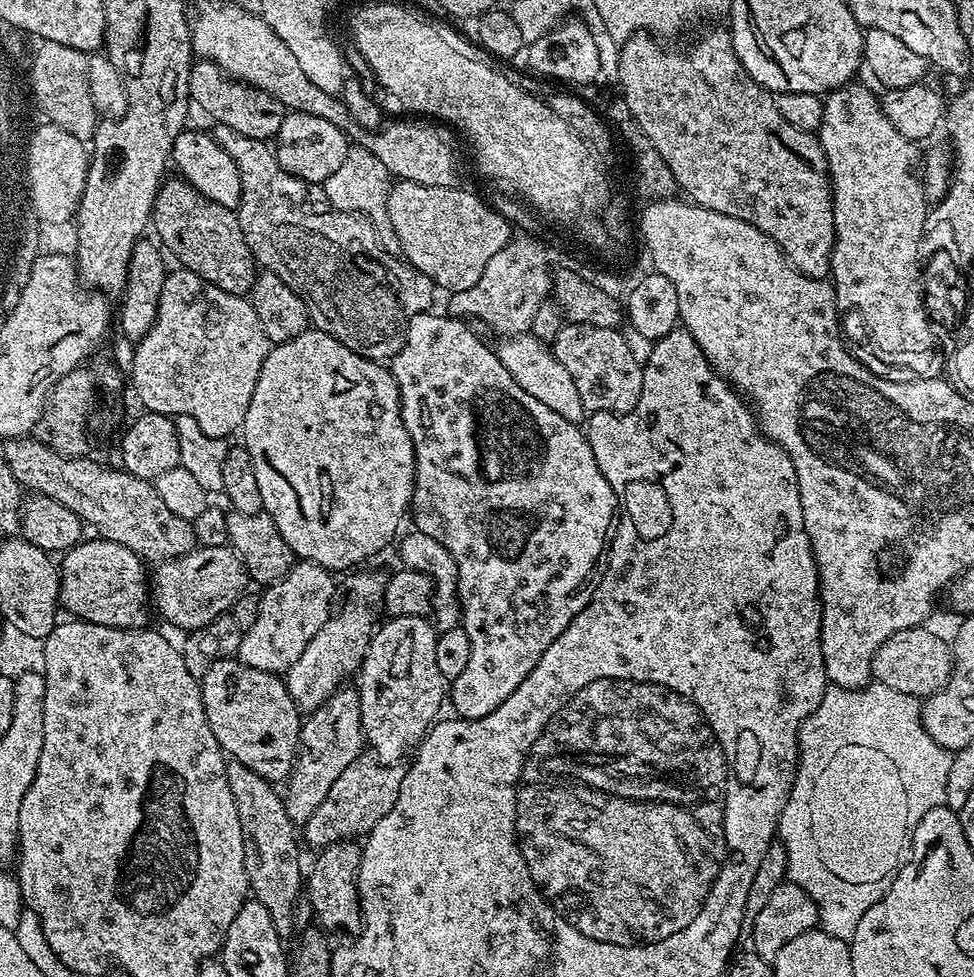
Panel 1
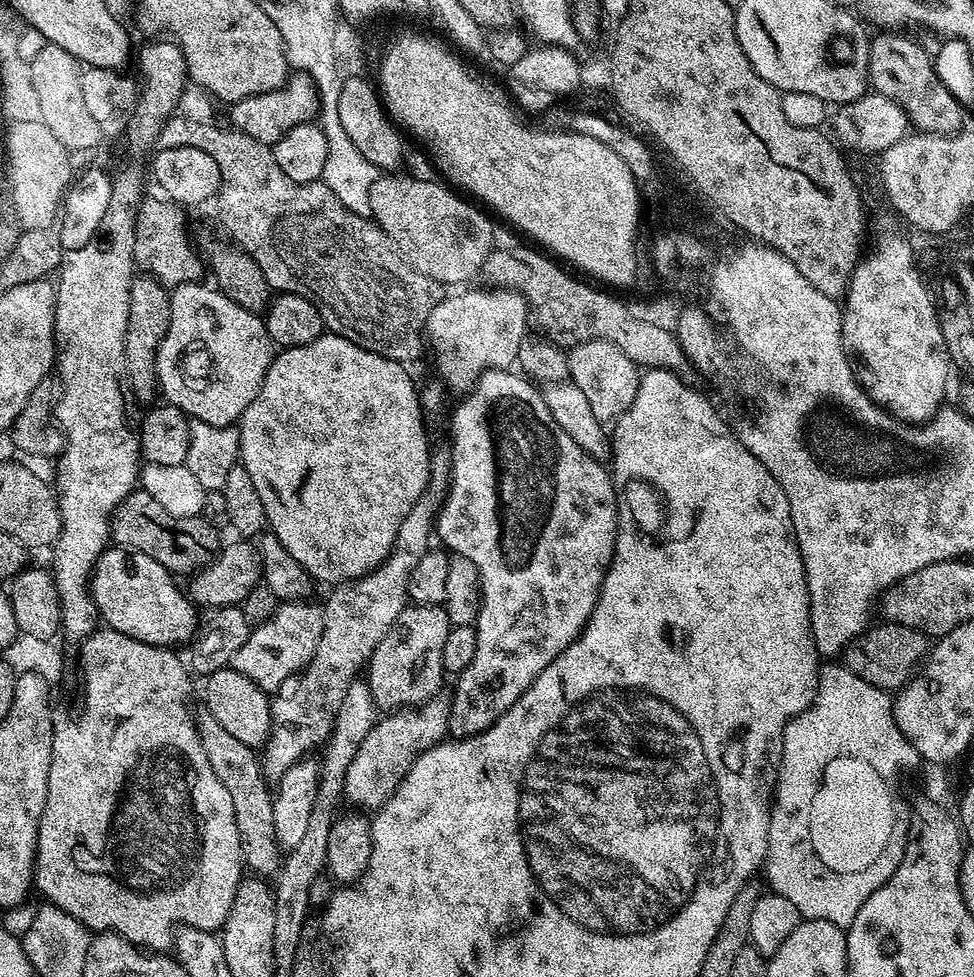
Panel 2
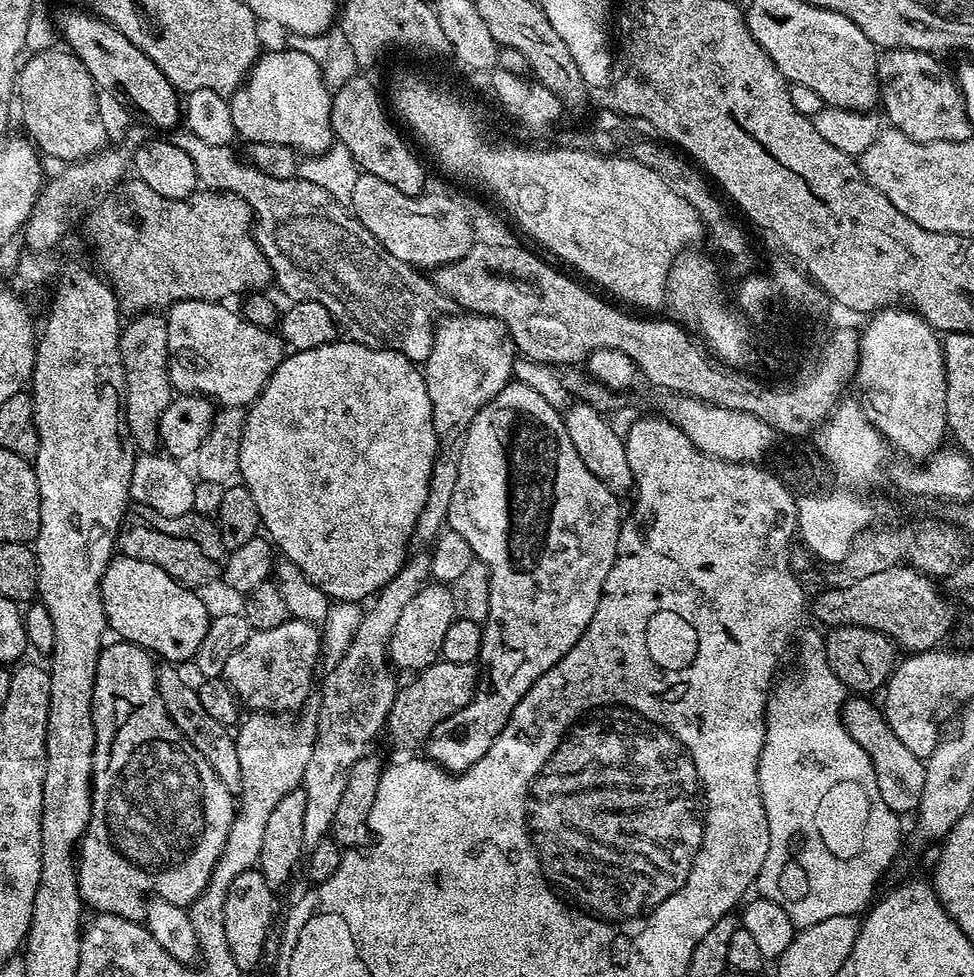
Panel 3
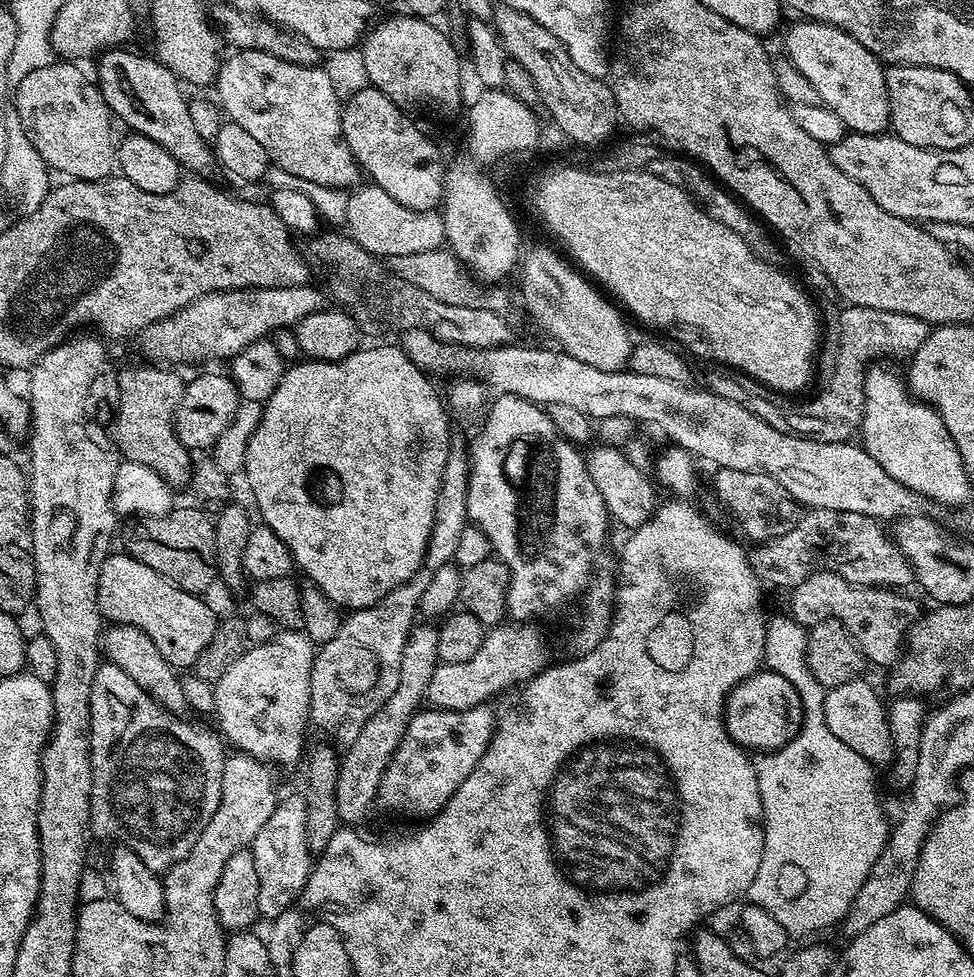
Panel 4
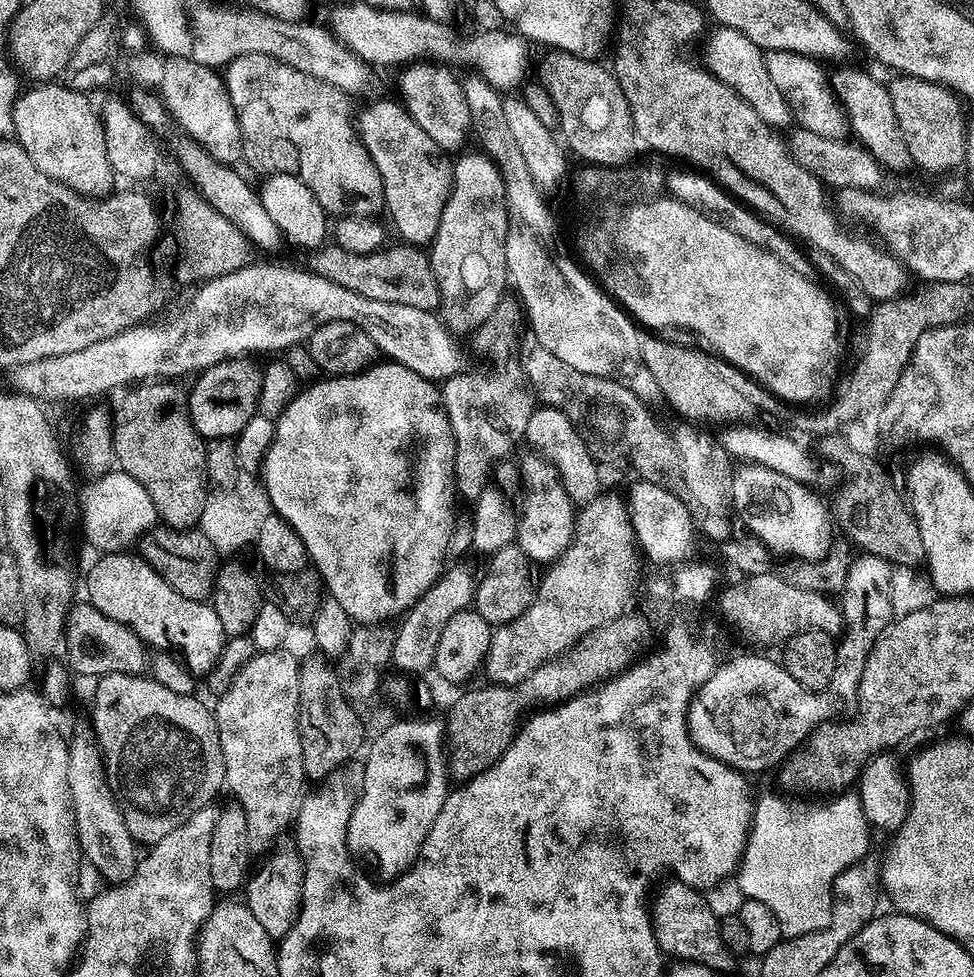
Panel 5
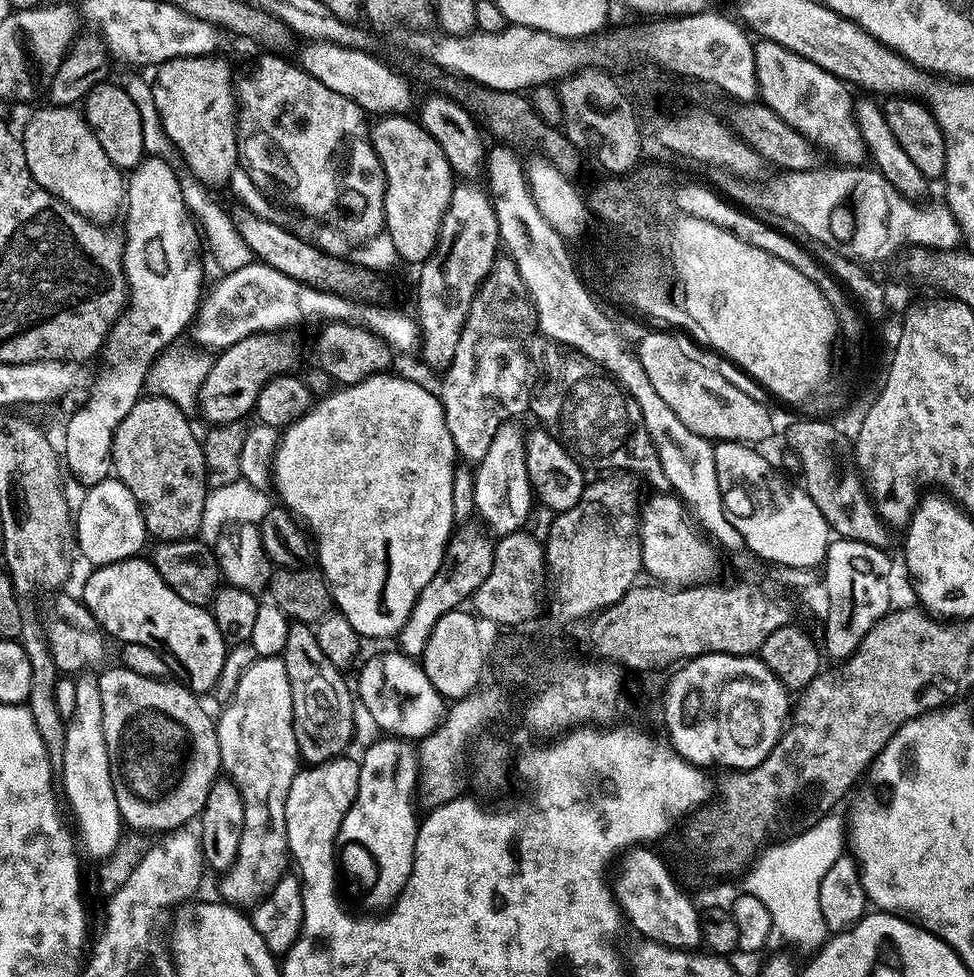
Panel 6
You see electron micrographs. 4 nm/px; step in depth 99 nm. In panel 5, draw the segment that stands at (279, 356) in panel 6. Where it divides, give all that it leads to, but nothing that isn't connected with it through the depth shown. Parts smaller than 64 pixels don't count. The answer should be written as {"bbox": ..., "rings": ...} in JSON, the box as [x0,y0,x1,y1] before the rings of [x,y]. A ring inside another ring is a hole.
{"bbox":[187,358,261,441],"rings":[[[237,358],[234,360],[223,360],[214,366],[204,369],[195,377],[196,380],[192,384],[192,389],[187,389],[188,397],[188,417],[192,419],[194,430],[198,430],[198,434],[204,437],[205,441],[223,440],[225,438],[234,438],[242,430],[242,426],[246,426],[246,422],[250,422],[250,418],[257,415],[258,401],[260,398],[260,373],[261,369],[256,368],[256,364],[252,358]]]}

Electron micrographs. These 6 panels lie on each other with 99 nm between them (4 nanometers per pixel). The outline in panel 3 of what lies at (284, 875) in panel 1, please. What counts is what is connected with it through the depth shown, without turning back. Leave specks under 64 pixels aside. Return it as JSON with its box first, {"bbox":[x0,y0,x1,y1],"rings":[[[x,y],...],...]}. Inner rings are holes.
{"bbox":[156,664,241,789],"rings":[[[164,664],[157,669],[156,689],[162,698],[166,712],[171,721],[179,728],[179,732],[194,746],[196,750],[208,762],[211,769],[218,774],[218,778],[230,789],[237,789],[240,784],[241,771],[238,763],[238,752],[235,735],[231,729],[216,718],[211,717],[202,707],[201,699],[198,698],[196,688],[189,685],[185,678],[174,668],[173,665]]]}

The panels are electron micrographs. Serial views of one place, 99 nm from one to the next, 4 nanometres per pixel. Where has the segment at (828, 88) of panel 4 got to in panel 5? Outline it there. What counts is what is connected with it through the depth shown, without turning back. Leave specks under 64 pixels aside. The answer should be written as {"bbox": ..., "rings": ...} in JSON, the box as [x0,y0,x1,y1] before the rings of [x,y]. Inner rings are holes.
{"bbox":[830,68,913,168],"rings":[[[840,68],[832,72],[830,79],[834,94],[839,98],[844,114],[848,117],[851,135],[865,148],[881,166],[888,164],[892,168],[913,167],[910,150],[906,150],[906,141],[902,139],[902,130],[898,130],[898,118],[894,115],[894,106],[890,103],[888,85],[882,79],[875,80],[868,72],[860,68]]]}

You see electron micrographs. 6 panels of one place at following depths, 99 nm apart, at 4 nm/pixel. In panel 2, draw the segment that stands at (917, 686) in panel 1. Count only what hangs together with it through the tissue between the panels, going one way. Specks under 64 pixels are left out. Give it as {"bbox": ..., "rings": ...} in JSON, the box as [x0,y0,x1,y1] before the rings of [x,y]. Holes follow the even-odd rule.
{"bbox":[842,622,930,690],"rings":[[[891,622],[878,624],[869,627],[868,631],[862,633],[857,640],[853,640],[845,648],[842,663],[845,668],[858,674],[862,682],[870,682],[870,686],[878,686],[885,690],[899,690],[923,665],[930,651],[930,640],[924,633],[910,626]]]}

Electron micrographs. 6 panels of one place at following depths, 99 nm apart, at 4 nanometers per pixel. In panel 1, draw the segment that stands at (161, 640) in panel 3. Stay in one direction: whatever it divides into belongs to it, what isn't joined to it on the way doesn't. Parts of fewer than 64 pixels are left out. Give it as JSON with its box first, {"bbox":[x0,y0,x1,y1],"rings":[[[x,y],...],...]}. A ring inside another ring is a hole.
{"bbox":[59,538,150,628],"rings":[[[103,538],[81,539],[59,561],[60,598],[69,617],[111,628],[142,628],[150,616],[150,572],[134,550]]]}

